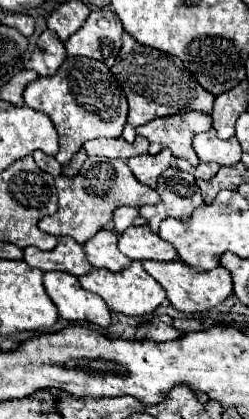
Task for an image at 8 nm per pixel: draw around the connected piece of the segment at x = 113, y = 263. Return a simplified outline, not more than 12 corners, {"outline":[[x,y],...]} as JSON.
{"outline":[[101,229],[85,243],[95,269],[123,271],[131,259],[117,235]]}

